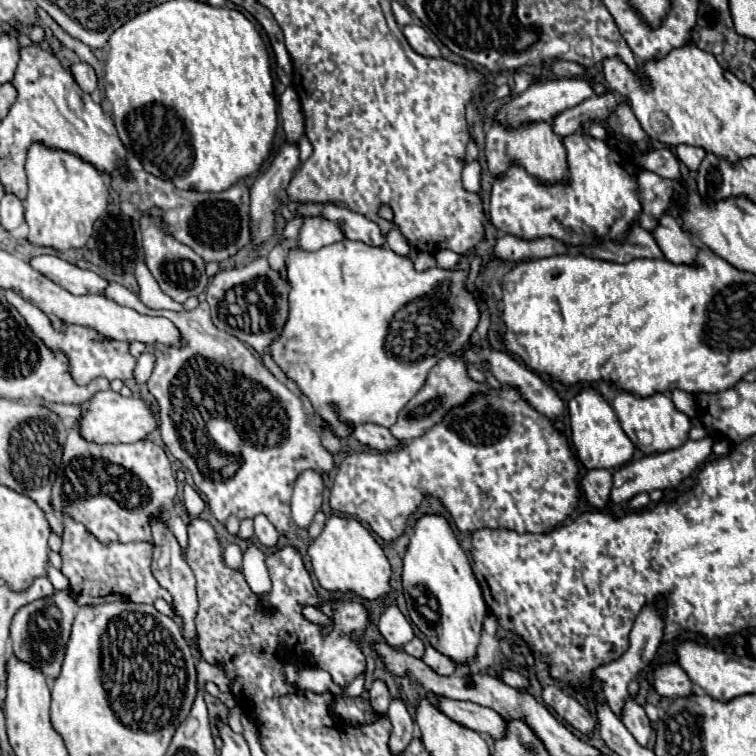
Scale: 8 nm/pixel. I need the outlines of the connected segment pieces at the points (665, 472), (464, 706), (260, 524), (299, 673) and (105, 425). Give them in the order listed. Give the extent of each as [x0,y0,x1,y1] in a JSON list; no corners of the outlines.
[[610,435,714,503],[438,697,504,739],[254,515,278,547],[286,663,343,695],[80,391,158,443]]

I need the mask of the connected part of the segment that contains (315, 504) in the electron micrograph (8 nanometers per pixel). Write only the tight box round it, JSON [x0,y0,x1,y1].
[292,469,324,527]

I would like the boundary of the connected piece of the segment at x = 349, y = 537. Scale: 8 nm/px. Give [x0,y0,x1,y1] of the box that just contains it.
[308,515,390,599]

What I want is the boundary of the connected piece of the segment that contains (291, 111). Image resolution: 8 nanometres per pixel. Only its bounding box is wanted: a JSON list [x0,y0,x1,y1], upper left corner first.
[278,87,304,143]

